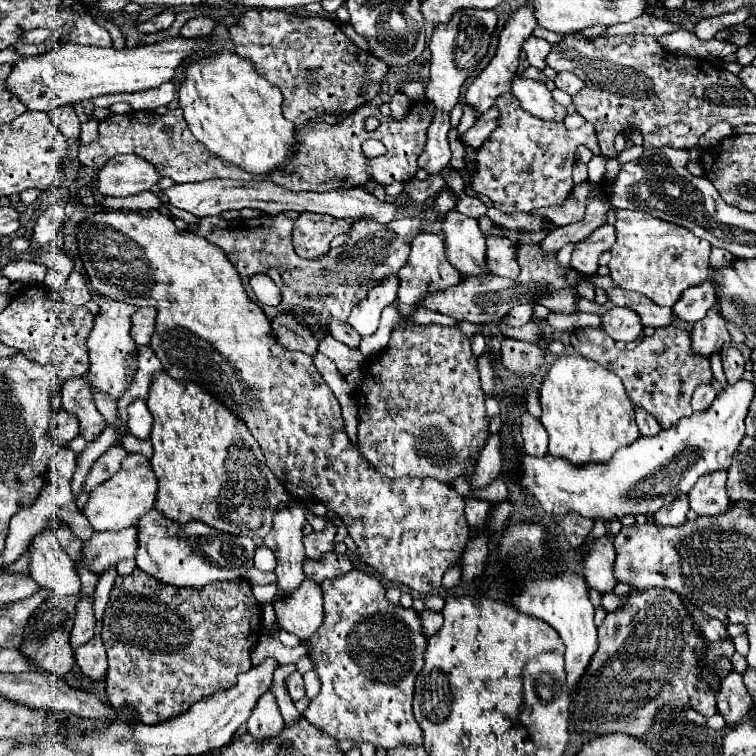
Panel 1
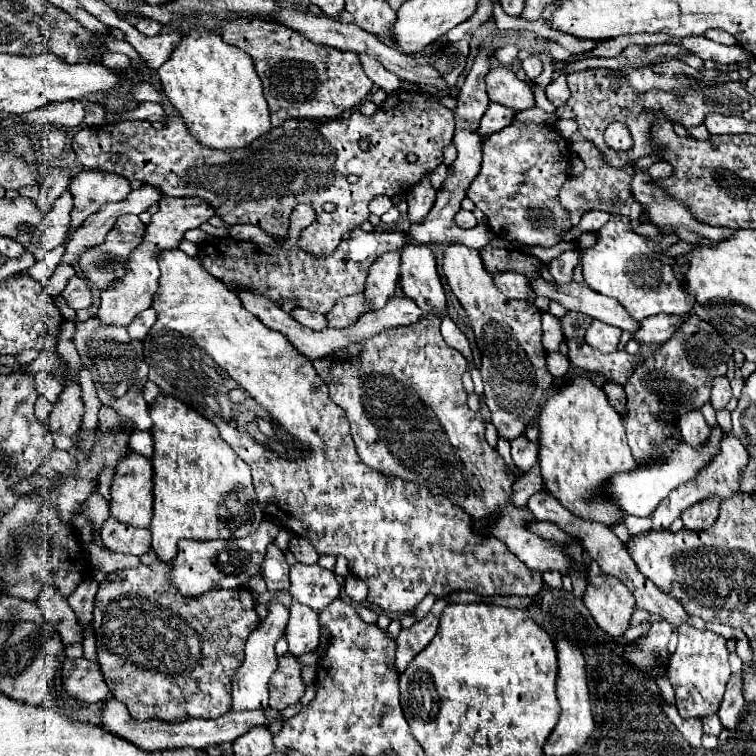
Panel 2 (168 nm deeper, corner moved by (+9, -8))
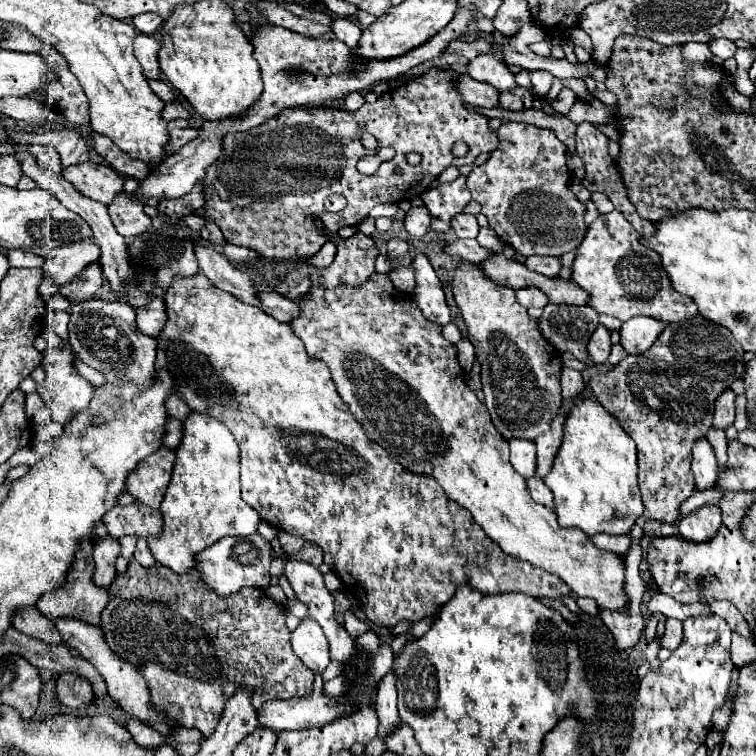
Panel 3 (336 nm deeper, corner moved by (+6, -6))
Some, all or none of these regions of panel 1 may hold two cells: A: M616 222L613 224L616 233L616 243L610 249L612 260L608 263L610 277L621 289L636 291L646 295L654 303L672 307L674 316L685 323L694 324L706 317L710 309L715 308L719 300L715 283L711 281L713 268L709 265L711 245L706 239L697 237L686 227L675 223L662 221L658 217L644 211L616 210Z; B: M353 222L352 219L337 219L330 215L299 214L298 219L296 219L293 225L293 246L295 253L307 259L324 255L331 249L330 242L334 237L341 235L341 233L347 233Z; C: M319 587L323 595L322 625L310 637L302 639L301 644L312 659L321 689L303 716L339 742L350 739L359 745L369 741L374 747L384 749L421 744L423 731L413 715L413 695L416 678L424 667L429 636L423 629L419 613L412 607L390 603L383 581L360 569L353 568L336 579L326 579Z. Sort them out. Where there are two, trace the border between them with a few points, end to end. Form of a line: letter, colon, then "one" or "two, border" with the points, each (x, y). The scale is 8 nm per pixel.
A: two, border (710, 278), (688, 287), (672, 307)
B: one
C: one

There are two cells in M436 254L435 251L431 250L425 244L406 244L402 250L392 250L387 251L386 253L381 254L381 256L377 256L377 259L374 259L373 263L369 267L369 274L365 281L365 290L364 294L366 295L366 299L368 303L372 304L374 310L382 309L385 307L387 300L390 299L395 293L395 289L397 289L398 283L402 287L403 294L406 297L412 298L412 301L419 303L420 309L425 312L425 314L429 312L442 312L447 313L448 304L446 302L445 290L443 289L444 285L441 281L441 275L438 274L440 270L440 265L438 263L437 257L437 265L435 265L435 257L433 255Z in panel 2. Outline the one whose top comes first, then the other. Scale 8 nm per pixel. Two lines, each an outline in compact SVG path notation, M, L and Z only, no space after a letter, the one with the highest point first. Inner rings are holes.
M406 244L404 248L402 248L401 254L401 265L400 265L400 279L398 279L398 283L402 287L403 294L406 297L412 298L412 301L419 303L420 309L425 312L425 314L429 312L442 312L447 313L448 304L446 302L445 290L443 289L444 285L441 281L441 275L438 274L440 270L440 265L438 263L437 257L437 265L435 265L435 257L433 255L436 254L435 251L431 250L425 244Z
M392 250L377 256L369 267L364 294L374 310L385 307L397 289L400 279L402 250Z

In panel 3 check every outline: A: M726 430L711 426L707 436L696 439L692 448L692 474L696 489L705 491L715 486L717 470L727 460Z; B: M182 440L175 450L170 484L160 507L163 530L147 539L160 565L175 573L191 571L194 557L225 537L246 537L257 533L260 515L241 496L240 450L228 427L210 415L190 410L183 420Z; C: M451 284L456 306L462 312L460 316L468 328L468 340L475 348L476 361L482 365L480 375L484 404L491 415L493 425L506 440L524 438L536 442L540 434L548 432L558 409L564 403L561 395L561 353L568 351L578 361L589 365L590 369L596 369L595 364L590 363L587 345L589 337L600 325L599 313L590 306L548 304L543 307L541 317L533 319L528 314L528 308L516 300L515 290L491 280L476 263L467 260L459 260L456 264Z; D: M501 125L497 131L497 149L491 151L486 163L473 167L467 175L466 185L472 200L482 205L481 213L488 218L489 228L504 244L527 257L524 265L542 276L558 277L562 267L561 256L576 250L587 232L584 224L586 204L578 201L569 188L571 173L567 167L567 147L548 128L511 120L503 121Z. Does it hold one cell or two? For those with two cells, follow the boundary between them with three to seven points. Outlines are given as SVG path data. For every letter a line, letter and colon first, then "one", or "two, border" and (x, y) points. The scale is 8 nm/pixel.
A: two, border (707, 436), (707, 440), (714, 449), (716, 461), (721, 467)
B: one
C: two, border (539, 319), (538, 325), (541, 335), (561, 352)
D: two, border (560, 256), (536, 254), (527, 257)

